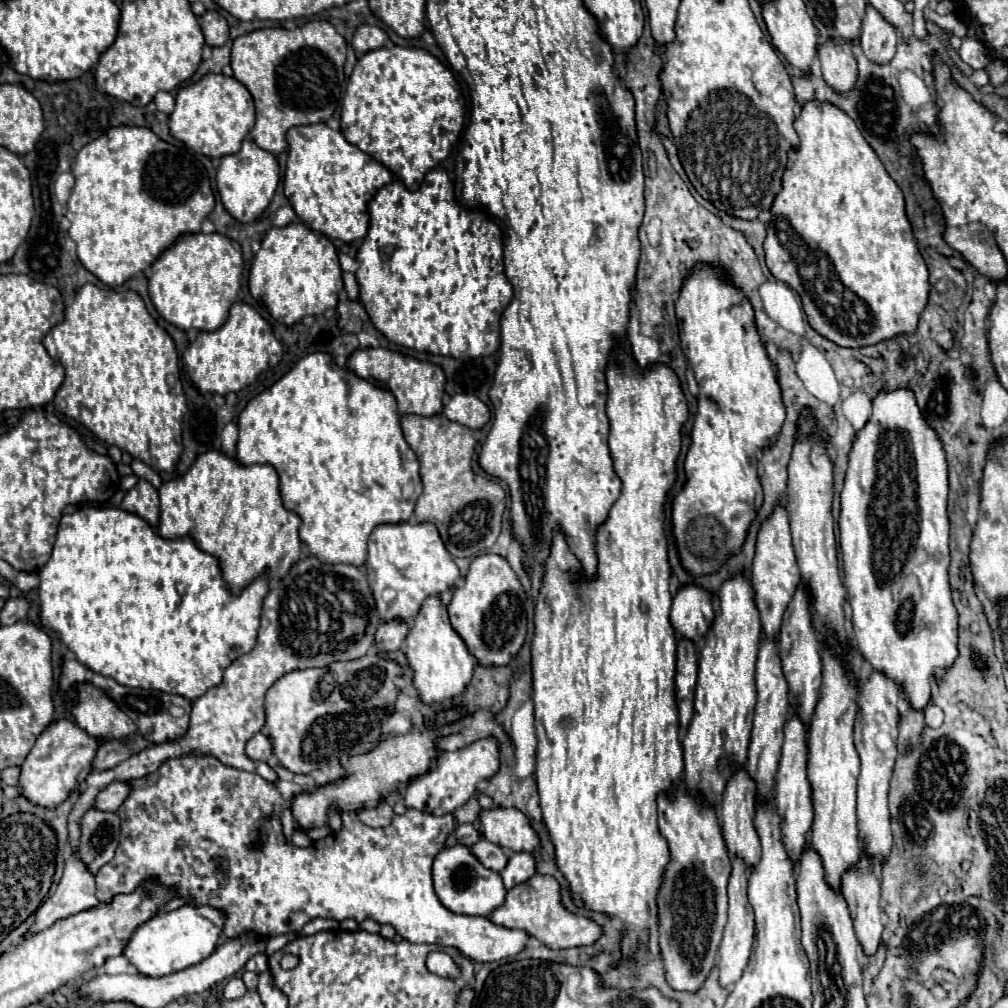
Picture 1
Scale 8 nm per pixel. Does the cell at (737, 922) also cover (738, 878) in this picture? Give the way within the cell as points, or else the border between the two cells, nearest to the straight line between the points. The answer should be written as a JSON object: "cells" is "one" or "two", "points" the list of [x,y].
{"cells":"one","points":[[733,900]]}

